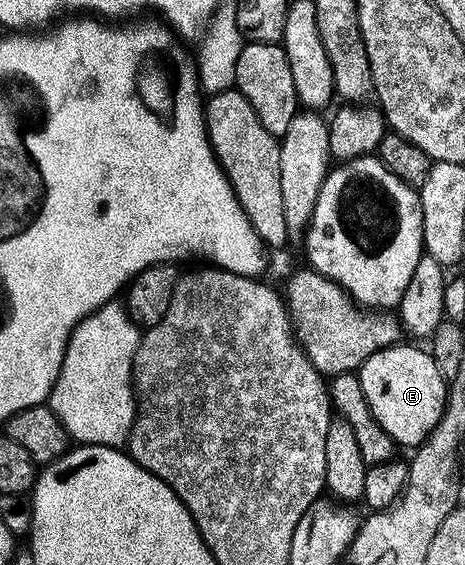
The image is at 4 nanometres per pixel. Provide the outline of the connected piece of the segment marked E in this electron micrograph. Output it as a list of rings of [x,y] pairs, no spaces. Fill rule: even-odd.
[[[398,342],[389,348],[379,350],[367,358],[359,369],[363,394],[371,414],[391,434],[399,446],[405,444],[409,450],[416,449],[435,430],[445,409],[447,379],[436,366],[435,358],[424,347],[416,348],[413,344]]]

